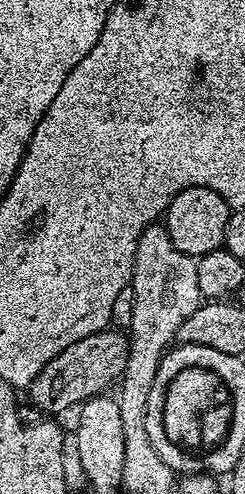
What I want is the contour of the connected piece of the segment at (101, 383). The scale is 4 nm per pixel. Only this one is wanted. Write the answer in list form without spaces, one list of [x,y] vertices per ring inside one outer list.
[[[109,327],[101,333],[86,335],[74,343],[70,343],[26,387],[27,400],[43,410],[45,414],[64,413],[67,409],[75,410],[96,397],[107,385],[115,386],[124,375],[128,358],[128,338],[123,332]]]

